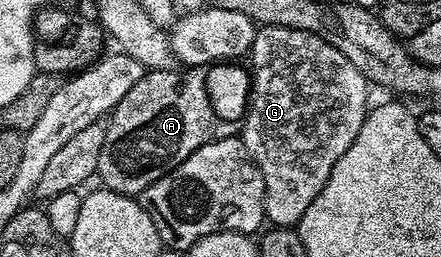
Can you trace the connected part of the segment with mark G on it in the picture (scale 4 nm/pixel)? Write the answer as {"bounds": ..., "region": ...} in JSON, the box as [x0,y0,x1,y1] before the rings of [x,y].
{"bounds":[240,26,368,228],"region":[[[288,26],[259,27],[249,60],[254,67],[254,81],[248,84],[248,107],[240,138],[264,178],[266,220],[279,228],[294,228],[316,200],[316,194],[324,190],[336,162],[340,162],[348,146],[356,142],[356,134],[360,134],[368,111],[368,82],[336,46],[316,34]]]}

